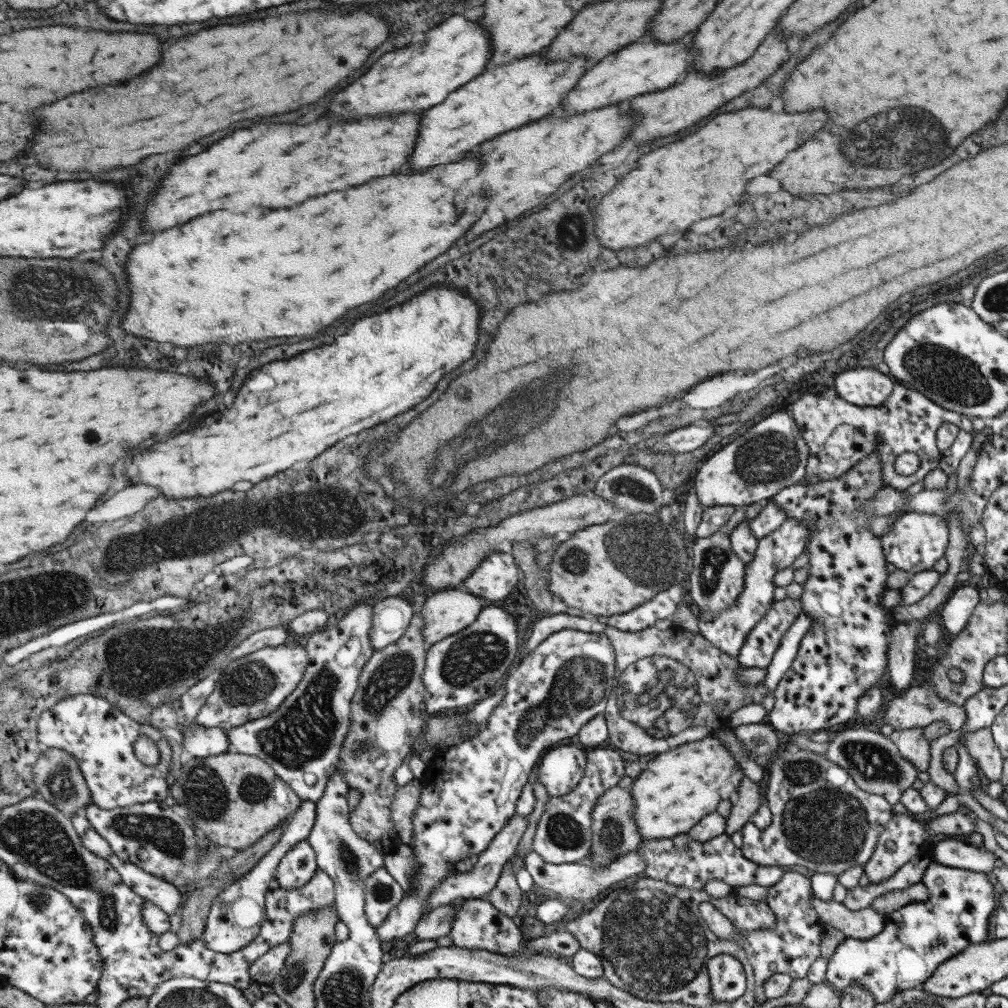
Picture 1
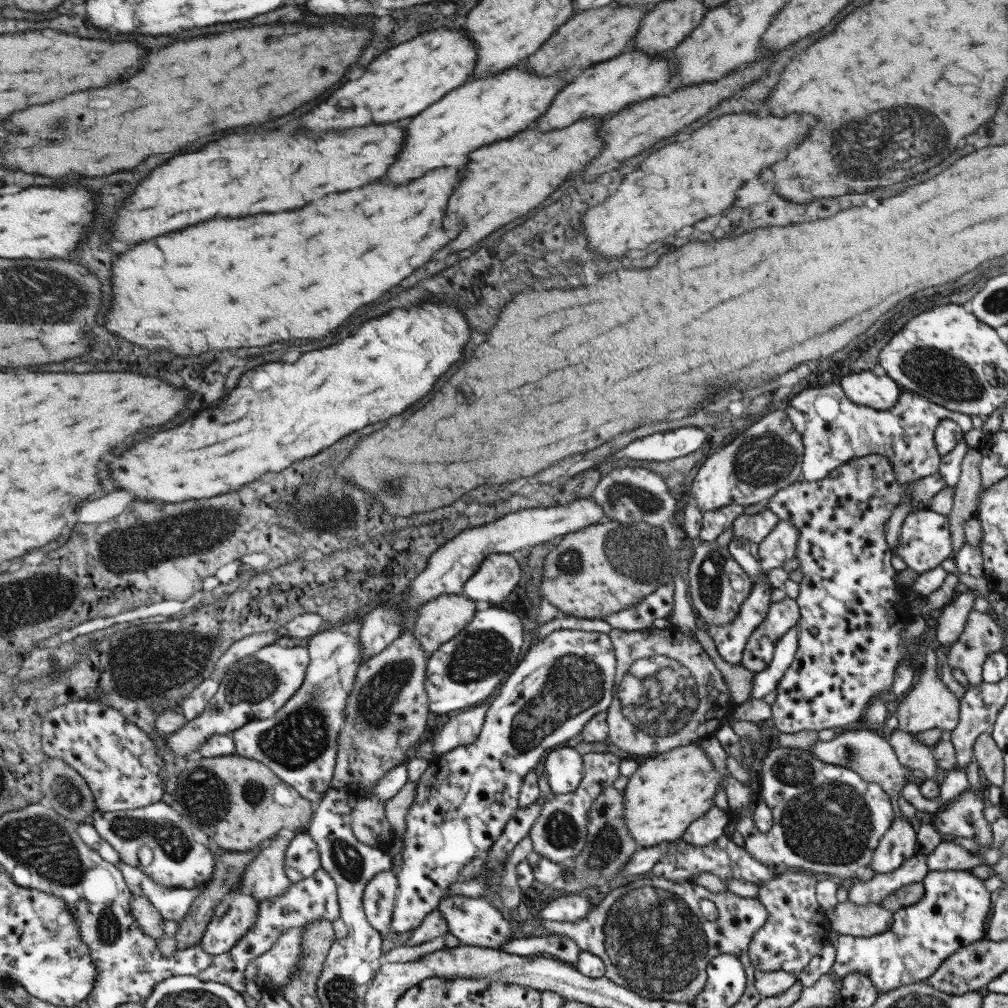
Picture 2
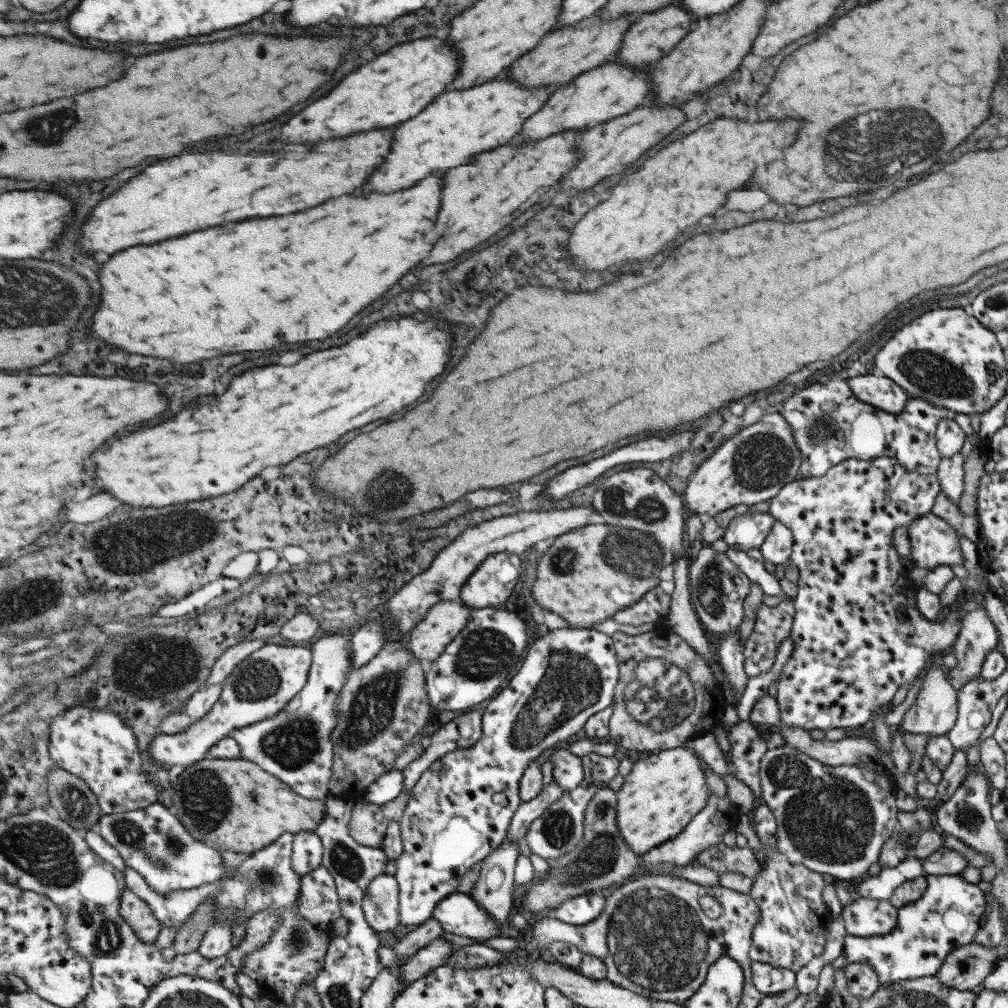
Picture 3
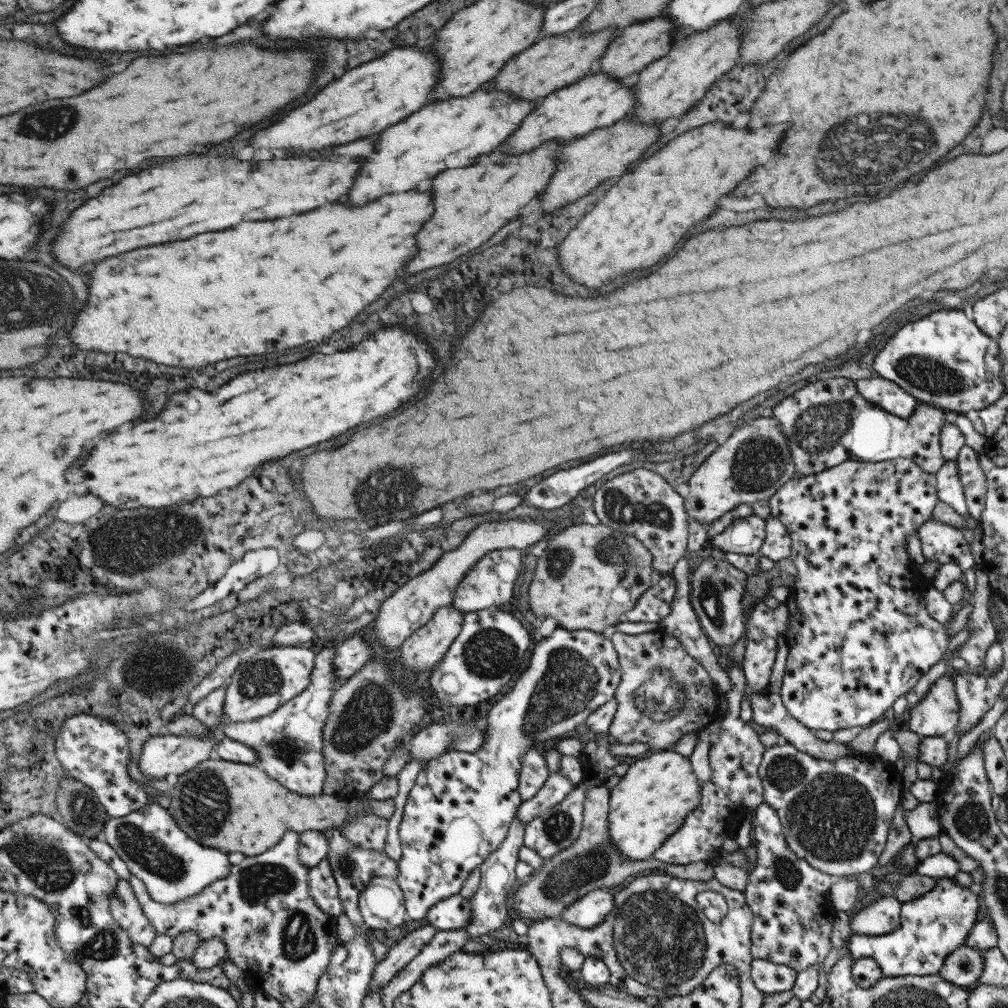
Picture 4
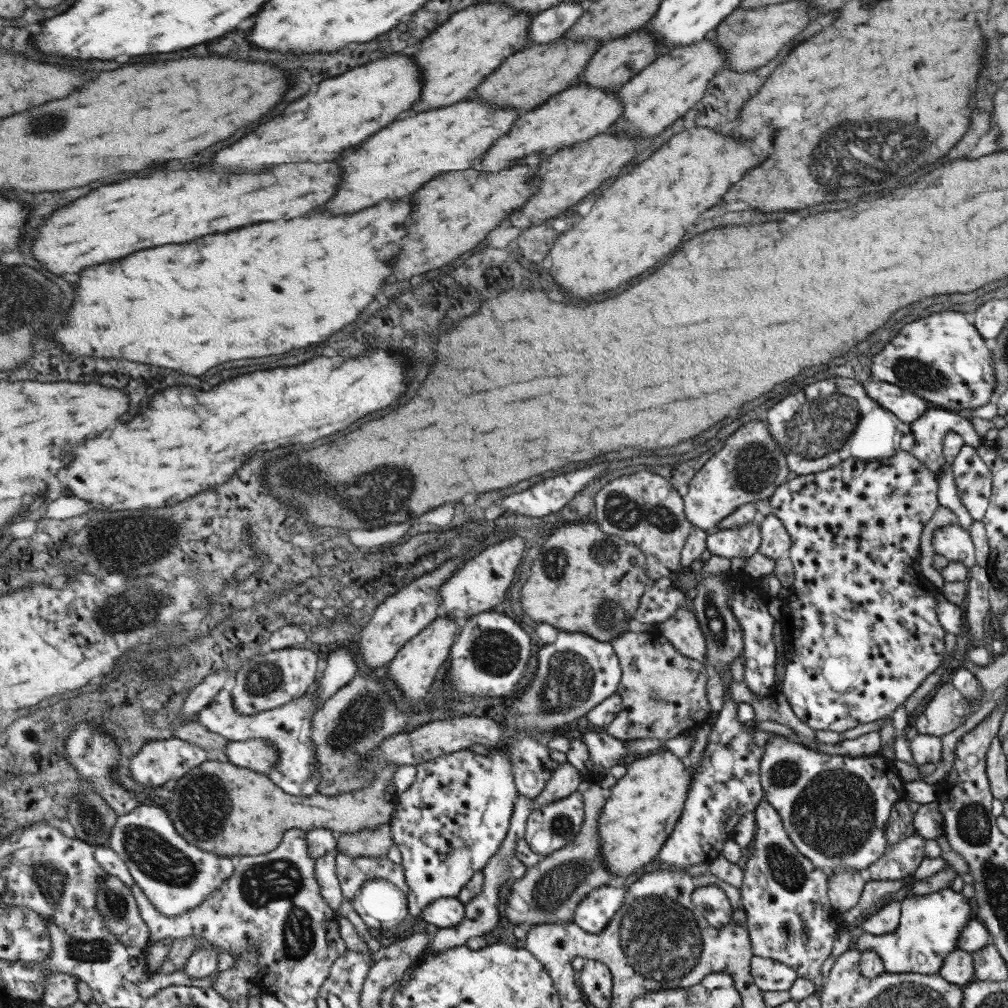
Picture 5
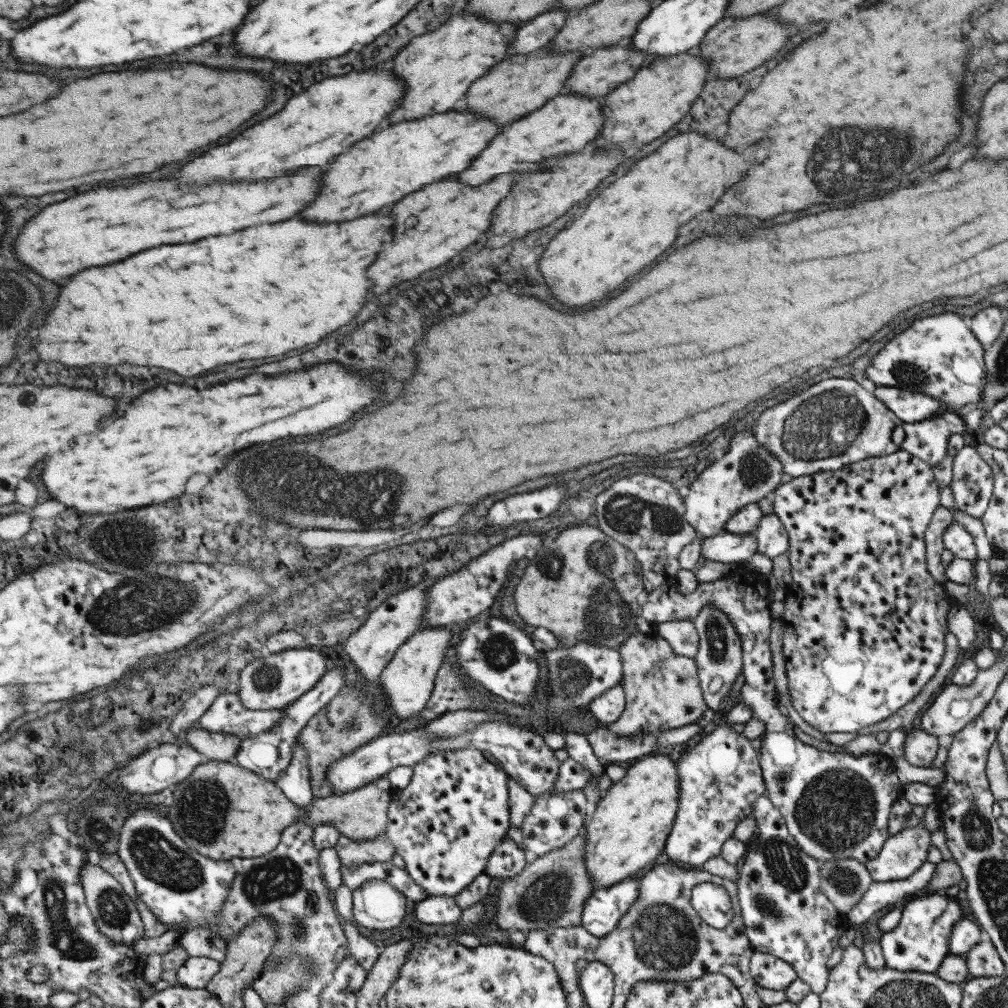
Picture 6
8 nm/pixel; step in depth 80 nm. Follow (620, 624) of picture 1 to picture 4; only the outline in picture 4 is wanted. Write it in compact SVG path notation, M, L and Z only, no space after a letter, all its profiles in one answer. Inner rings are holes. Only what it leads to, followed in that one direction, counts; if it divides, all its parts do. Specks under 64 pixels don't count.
M657 576L650 588L635 602L631 610L625 611L623 620L629 622L656 622L665 618L672 603L674 583L671 576Z

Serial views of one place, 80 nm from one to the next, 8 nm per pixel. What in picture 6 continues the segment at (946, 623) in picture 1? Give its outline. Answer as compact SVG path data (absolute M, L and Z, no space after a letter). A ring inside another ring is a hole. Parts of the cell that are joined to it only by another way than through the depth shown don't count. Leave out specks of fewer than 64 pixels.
M897 450L891 454L879 457L871 457L862 461L852 462L838 468L833 471L819 471L810 475L803 475L800 477L792 478L791 481L785 482L782 485L777 485L777 488L770 494L773 514L781 521L781 525L785 530L788 537L788 551L789 551L789 565L791 566L791 582L789 582L785 588L785 597L783 598L783 614L779 619L783 622L782 628L782 655L783 662L785 662L785 674L787 680L787 692L788 697L790 698L791 706L793 710L809 725L818 730L819 732L856 732L860 728L865 728L865 726L871 726L875 722L879 722L884 718L887 718L889 715L897 712L898 708L901 708L906 702L909 702L914 696L916 696L923 685L927 683L932 676L936 673L938 666L940 665L943 656L944 642L943 638L948 632L946 627L946 618L947 610L951 606L957 605L955 599L951 599L945 593L945 588L943 583L937 584L933 581L933 577L929 575L927 569L925 569L925 544L923 541L923 534L928 526L929 519L932 517L935 509L940 505L939 504L939 489L940 486L935 482L932 470L930 466L919 460L916 456L905 452L904 450Z

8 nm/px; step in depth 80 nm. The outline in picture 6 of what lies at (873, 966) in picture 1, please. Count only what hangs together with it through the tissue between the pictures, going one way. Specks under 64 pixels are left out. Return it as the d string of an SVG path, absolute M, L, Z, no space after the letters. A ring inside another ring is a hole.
M932 892L907 900L900 910L897 926L883 933L878 940L884 966L901 972L935 973L948 955L948 940L952 926L963 916L956 897Z

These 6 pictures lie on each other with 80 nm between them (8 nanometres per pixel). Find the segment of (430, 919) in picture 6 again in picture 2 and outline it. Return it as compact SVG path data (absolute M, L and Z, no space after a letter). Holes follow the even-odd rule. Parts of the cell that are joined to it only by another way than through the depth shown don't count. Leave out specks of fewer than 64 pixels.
M446 896L441 898L436 906L441 917L446 920L448 932L451 933L461 945L477 946L500 950L502 944L511 939L511 927L509 922L501 917L501 913L489 901L481 898L469 898L467 896Z

